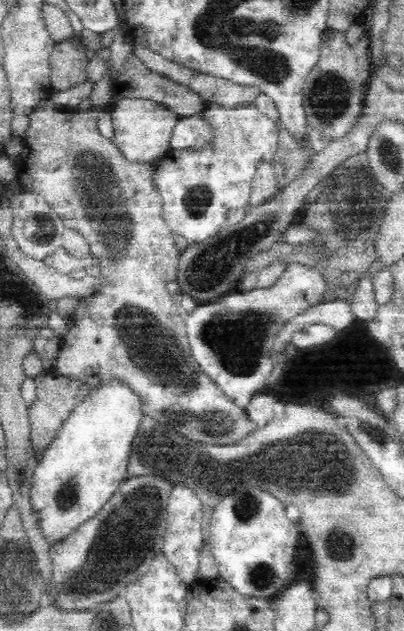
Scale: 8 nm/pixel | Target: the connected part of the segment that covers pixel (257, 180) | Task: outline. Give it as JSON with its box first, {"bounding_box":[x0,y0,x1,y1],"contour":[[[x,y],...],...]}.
{"bounding_box":[247,155,275,206],"contour":[[[259,155],[255,159],[255,173],[251,177],[251,192],[248,195],[247,206],[264,204],[275,195],[275,176],[272,159]]]}

